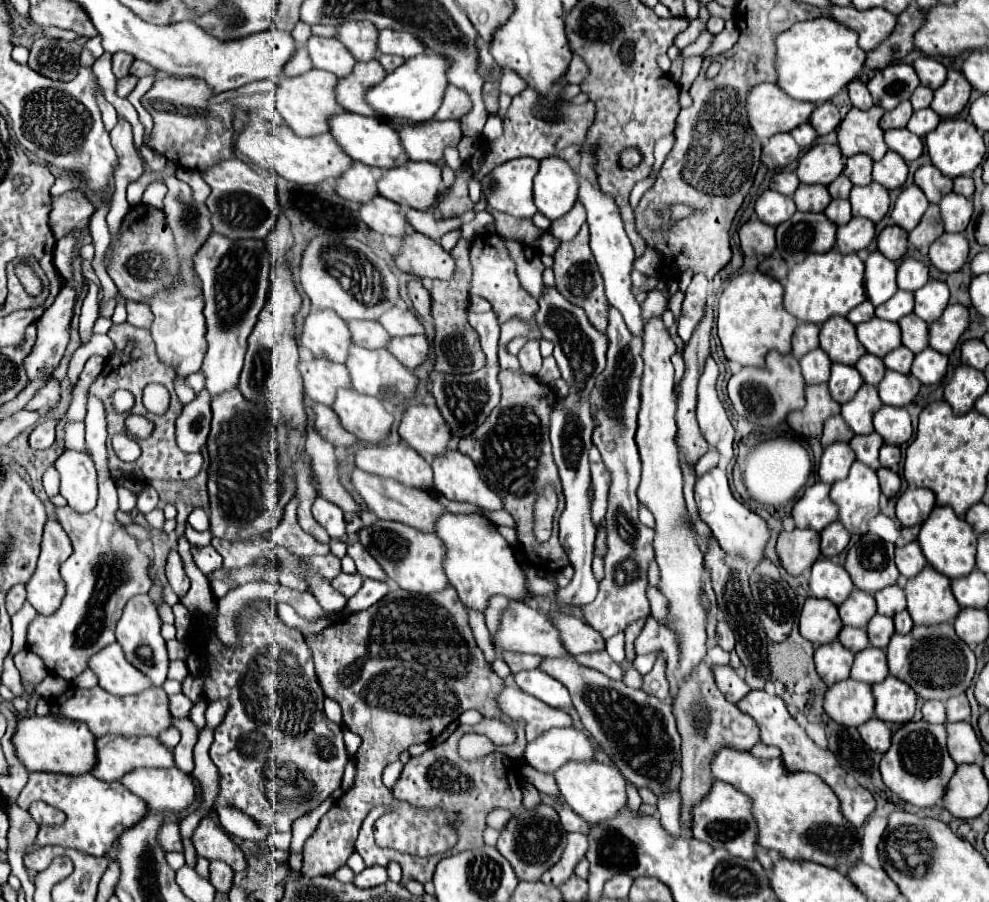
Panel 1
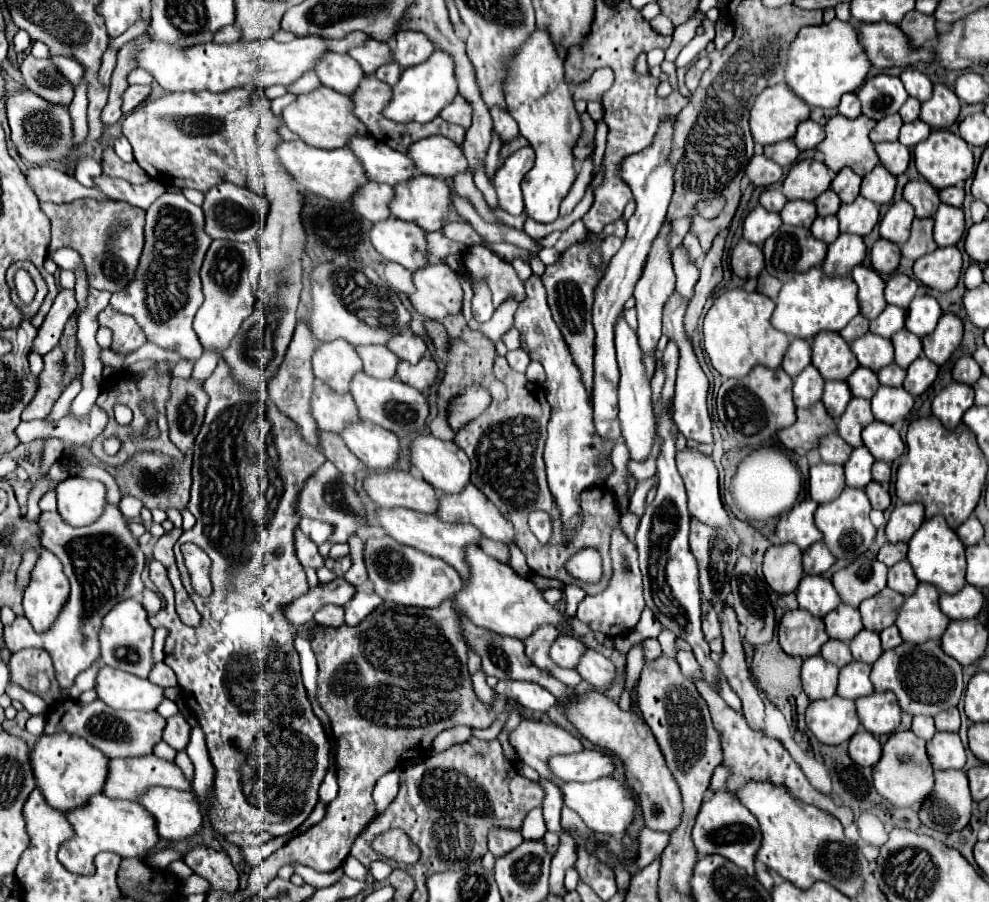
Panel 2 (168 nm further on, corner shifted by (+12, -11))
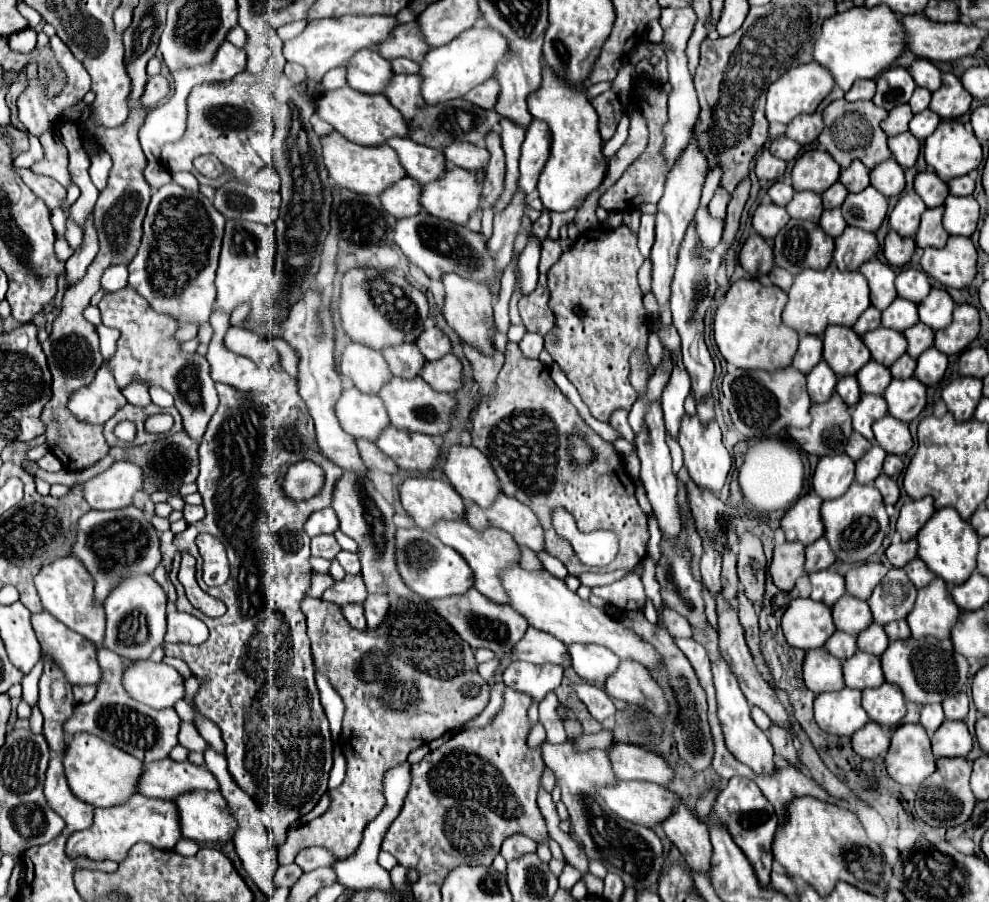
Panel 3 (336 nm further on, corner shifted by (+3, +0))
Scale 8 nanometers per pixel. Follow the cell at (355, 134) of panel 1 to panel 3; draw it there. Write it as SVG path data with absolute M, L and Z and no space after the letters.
M391 137L387 139L385 145L393 147L405 173L419 183L439 179L441 173L445 171L445 157L437 149L417 145L409 137Z

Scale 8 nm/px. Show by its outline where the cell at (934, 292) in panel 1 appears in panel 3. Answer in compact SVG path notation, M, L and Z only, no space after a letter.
M931 289L931 293L919 303L919 317L933 331L943 329L951 323L955 301L945 289Z

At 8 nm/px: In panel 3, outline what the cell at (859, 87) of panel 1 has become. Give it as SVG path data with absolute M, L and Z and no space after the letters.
M861 79L853 83L849 93L845 93L847 101L861 101L861 99L873 99L875 95L875 81L873 79Z

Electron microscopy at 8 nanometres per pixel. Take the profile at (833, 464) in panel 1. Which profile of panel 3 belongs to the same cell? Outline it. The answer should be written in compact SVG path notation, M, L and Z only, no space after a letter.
M845 453L825 455L813 473L813 491L821 495L821 499L837 499L849 489L853 475L855 463Z

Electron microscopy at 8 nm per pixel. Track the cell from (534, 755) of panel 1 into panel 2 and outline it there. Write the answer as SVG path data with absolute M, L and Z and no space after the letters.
M582 750L570 756L554 756L548 760L550 770L556 780L568 782L592 782L596 778L606 778L614 774L612 758L602 750Z

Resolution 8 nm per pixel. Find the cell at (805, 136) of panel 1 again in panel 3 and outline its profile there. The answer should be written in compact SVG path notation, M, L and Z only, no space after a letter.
M783 137L783 139L779 139L779 141L771 141L769 151L773 151L773 155L779 155L779 157L785 159L785 161L791 161L791 159L795 159L797 153L801 151L801 145L799 145L797 141L793 141L793 139Z

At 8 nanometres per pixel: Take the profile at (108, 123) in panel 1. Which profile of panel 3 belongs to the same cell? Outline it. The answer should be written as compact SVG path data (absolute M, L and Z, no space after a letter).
M119 7L117 11L115 11L115 31L121 35L121 33L125 33L125 29L131 25L131 11L127 9L127 7Z

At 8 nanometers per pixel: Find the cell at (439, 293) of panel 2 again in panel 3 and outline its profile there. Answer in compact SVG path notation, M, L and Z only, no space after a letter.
M443 273L441 281L445 287L445 301L443 301L441 313L447 319L447 323L455 329L455 333L463 341L473 343L473 347L477 347L479 351L489 351L489 345L493 343L493 331L495 331L493 297L489 293L489 287L475 279L461 277L457 273Z

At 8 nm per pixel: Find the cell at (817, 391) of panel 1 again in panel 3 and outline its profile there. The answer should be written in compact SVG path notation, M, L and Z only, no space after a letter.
M835 393L825 403L815 403L809 409L813 421L805 429L789 427L789 435L801 445L803 451L813 455L837 455L851 435L851 415L845 401Z

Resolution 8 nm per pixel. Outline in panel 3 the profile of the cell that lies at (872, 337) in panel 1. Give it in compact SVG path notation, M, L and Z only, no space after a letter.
M877 327L869 333L863 335L865 345L871 351L871 357L885 367L891 367L897 357L901 357L907 349L907 339L903 333L887 329L887 327Z

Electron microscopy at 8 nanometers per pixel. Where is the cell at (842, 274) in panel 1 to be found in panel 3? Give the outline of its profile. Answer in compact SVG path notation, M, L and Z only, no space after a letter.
M831 263L823 271L805 269L799 275L795 275L793 287L789 289L789 301L783 309L783 323L793 327L801 335L811 333L811 335L821 337L827 325L851 327L869 305L871 303L869 303L867 279L859 271L841 273Z

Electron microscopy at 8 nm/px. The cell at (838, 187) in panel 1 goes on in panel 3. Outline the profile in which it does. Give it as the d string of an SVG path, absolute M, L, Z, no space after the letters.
M833 183L821 197L823 197L823 207L825 209L835 209L835 207L841 207L841 203L845 201L847 197L847 189L843 187L843 183Z

